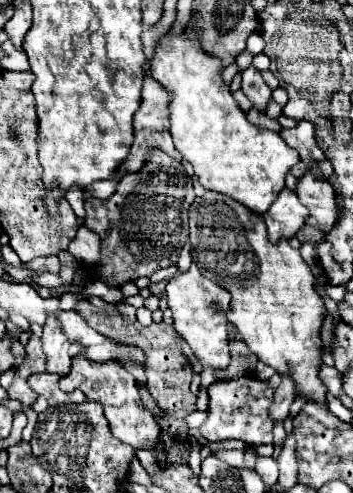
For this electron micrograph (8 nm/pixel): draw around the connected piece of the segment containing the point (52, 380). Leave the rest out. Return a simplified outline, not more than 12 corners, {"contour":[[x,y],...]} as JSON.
{"contour":[[33,374],[27,384],[51,406],[87,400],[59,388],[57,374]]}

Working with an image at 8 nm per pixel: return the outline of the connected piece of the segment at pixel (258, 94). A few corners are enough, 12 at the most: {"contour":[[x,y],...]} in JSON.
{"contour":[[249,66],[241,72],[241,90],[255,108],[265,112],[271,88],[261,70]]}

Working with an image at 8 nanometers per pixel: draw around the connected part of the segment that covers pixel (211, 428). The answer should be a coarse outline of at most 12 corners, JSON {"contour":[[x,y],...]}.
{"contour":[[253,374],[209,386],[209,442],[273,442],[273,388]]}

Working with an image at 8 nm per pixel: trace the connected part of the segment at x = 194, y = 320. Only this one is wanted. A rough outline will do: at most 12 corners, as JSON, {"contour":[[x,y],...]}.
{"contour":[[195,264],[167,282],[179,336],[227,368],[231,294]]}

